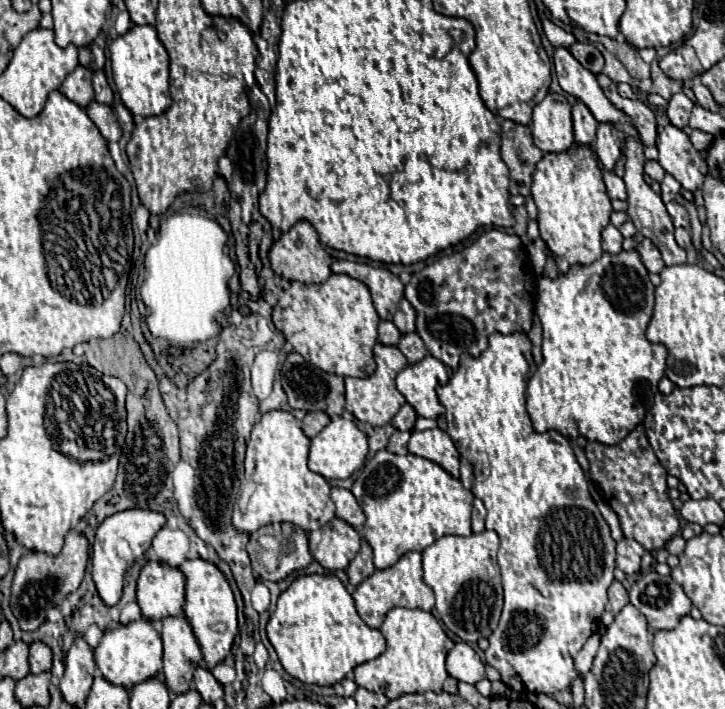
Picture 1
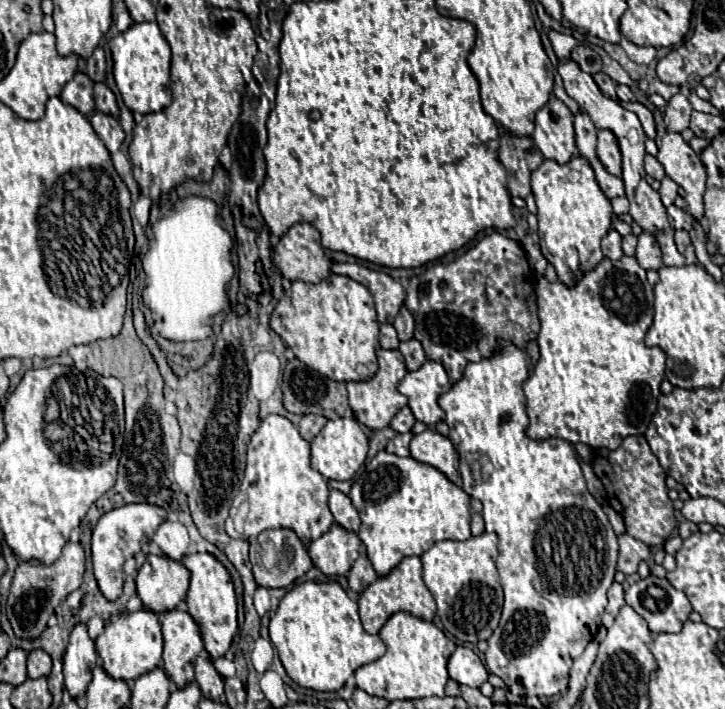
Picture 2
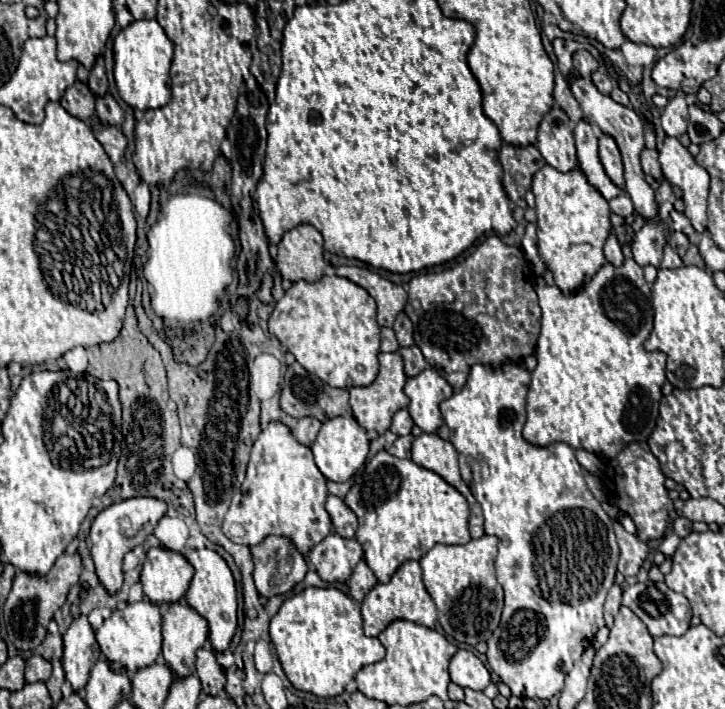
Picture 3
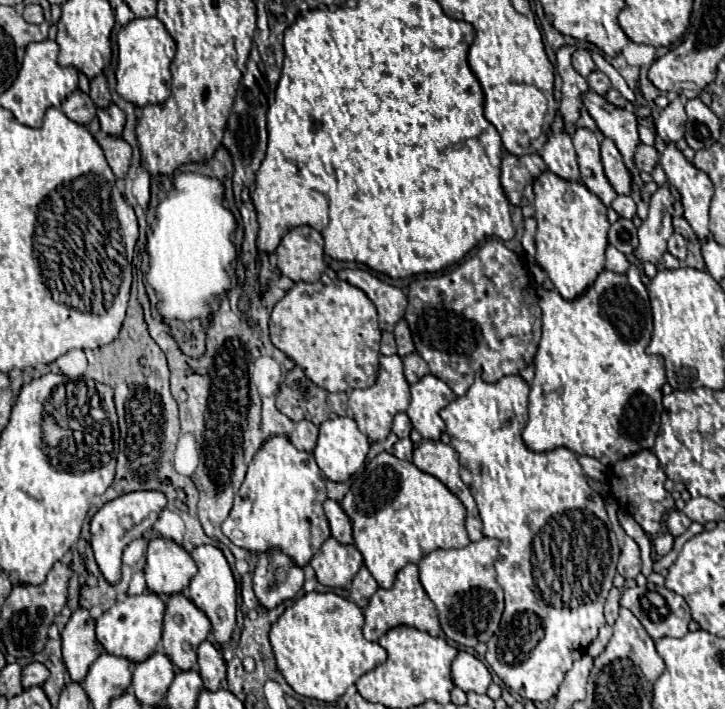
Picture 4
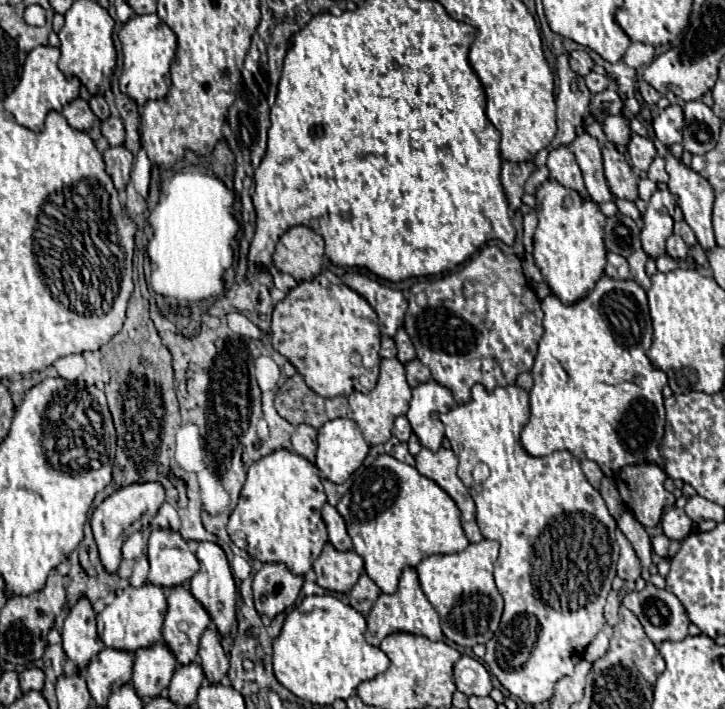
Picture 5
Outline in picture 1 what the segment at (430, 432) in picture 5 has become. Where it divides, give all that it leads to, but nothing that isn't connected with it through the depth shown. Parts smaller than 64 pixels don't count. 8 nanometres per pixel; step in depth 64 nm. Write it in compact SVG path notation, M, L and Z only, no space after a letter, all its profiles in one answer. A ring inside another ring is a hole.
M424 356L416 364L408 364L396 376L396 388L404 394L406 402L414 406L418 416L438 418L444 408L436 396L436 386L448 382L448 368L434 356Z

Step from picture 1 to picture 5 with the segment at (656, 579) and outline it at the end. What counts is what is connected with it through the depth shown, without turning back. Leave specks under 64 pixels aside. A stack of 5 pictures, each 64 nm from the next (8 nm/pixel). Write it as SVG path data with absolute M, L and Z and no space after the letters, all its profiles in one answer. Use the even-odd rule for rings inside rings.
M648 582L640 592L624 594L622 604L638 616L646 636L656 646L664 640L684 640L688 636L688 612L668 590L656 588Z

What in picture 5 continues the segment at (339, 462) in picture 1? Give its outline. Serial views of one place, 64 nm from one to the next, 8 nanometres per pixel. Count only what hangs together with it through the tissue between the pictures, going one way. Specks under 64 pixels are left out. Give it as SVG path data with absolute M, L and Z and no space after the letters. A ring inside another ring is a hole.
M336 418L318 430L316 466L334 484L342 484L358 470L370 450L362 432L350 418Z

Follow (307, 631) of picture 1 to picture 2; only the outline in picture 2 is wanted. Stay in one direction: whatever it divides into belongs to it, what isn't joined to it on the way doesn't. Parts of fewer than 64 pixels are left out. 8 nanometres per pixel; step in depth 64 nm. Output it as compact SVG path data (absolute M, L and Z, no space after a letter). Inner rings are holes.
M338 582L296 584L270 618L270 640L286 668L286 674L304 688L322 692L340 690L356 668L378 660L386 646L378 634L368 634L358 616L358 604Z

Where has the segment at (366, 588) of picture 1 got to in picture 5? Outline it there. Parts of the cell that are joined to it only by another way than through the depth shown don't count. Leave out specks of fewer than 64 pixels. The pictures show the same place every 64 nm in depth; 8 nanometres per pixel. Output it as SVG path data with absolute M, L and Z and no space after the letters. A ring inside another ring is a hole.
M406 568L400 576L398 590L394 594L380 594L374 602L374 608L366 616L366 642L372 646L378 646L388 634L394 632L410 632L410 634L422 634L430 640L444 640L444 634L440 630L438 612L428 602L426 594L420 588L416 568Z

